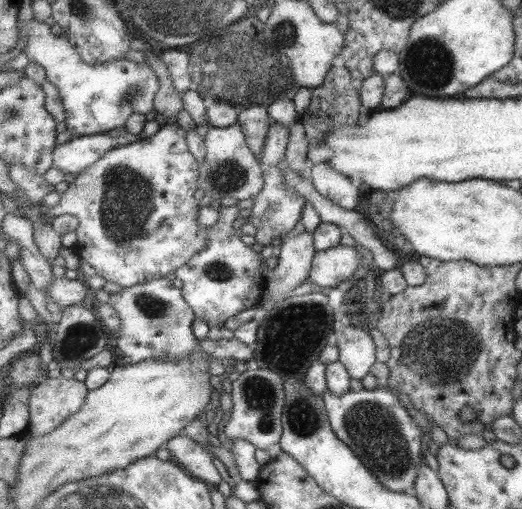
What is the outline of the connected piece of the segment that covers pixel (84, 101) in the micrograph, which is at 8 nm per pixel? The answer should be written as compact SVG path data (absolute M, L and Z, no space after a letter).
M33 19L31 22L19 20L19 27L21 27L21 37L27 37L25 50L22 52L27 54L30 61L41 64L47 71L48 80L61 89L61 96L68 112L68 119L65 124L67 131L73 137L107 133L113 129L123 128L129 123L131 115L136 112L149 114L149 112L157 110L156 100L161 91L161 77L148 63L137 63L129 58L124 58L123 61L112 61L97 66L89 65L85 63L79 48L71 42L71 39L65 33L55 34L47 22L41 22L37 19Z

